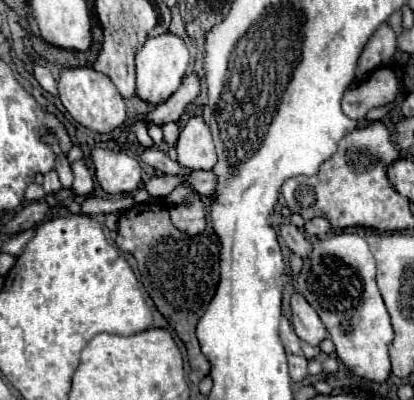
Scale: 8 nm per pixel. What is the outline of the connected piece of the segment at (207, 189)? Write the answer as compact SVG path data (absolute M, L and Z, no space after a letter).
M192 171L188 185L192 189L196 189L200 195L206 195L210 199L216 197L216 189L218 189L218 177L212 171Z

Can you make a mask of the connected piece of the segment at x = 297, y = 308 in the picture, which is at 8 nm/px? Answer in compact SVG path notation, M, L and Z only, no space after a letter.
M300 293L292 295L290 305L292 305L292 325L296 335L302 341L318 347L326 337L326 327L322 325L316 311L308 305L308 301Z

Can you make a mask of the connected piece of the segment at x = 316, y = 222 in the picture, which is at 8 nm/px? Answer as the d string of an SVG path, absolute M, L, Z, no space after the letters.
M314 217L306 223L306 233L308 235L314 235L314 237L324 237L332 231L332 225L326 217Z

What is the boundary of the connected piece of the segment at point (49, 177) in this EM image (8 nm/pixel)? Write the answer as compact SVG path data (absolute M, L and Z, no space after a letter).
M52 169L52 171L48 171L46 175L44 175L44 191L46 193L58 193L60 189L62 189L62 185L60 185L60 179L58 179L58 173Z

